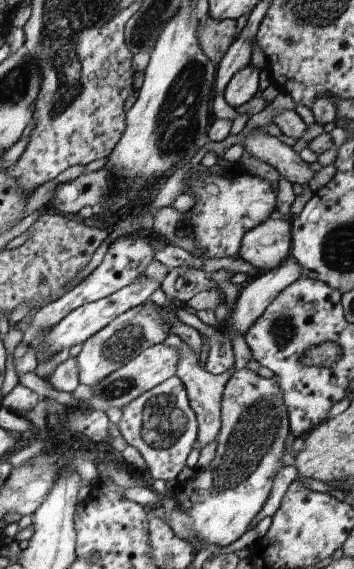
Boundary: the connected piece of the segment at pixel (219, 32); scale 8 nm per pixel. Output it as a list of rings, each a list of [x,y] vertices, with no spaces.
[[[211,17],[201,24],[201,29],[197,30],[197,36],[203,45],[203,53],[212,62],[220,63],[224,53],[228,53],[236,39],[236,20],[212,20]]]

